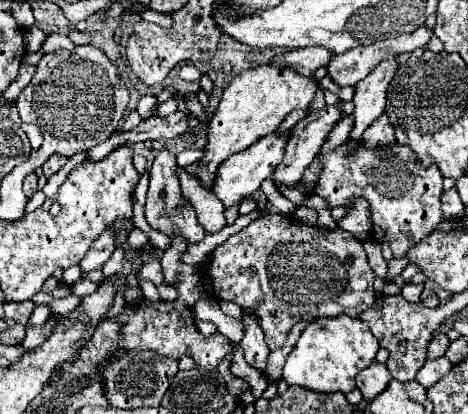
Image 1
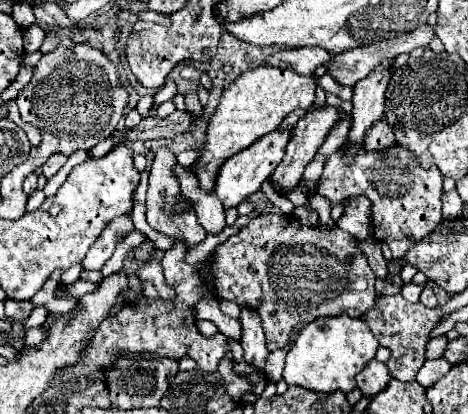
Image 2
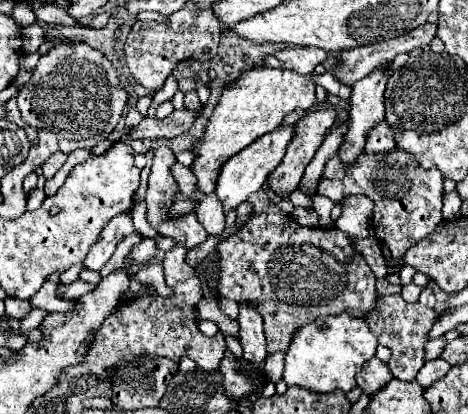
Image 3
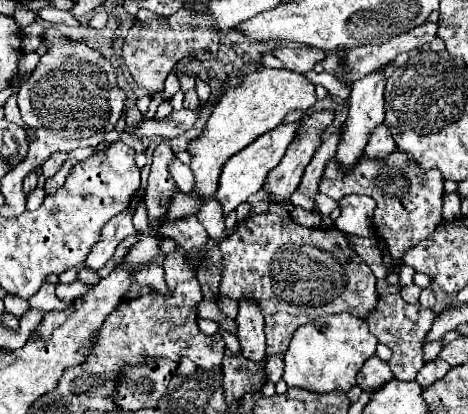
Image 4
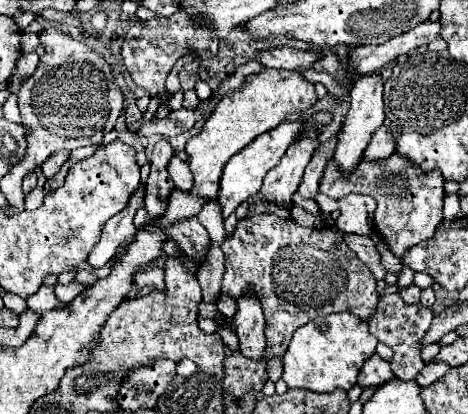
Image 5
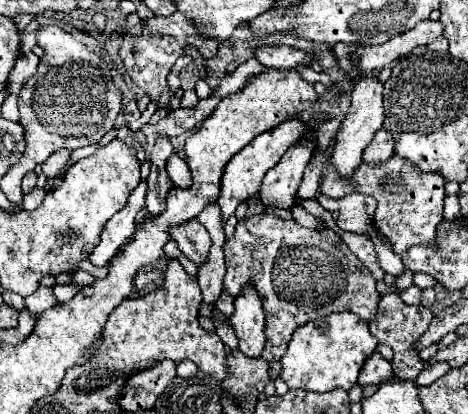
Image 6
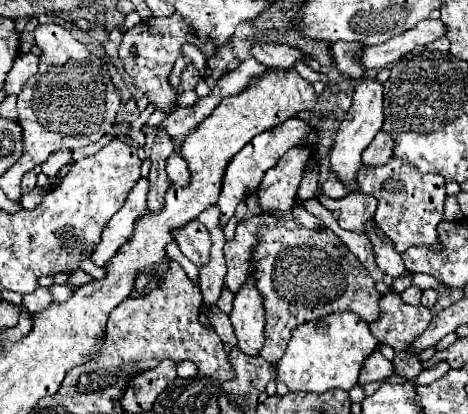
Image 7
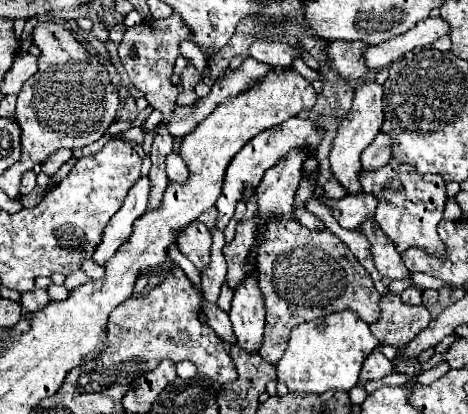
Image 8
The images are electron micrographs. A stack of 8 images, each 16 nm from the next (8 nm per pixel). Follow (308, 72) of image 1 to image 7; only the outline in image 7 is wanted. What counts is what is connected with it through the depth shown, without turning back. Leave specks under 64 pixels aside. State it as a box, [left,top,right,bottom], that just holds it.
[252,42,302,68]

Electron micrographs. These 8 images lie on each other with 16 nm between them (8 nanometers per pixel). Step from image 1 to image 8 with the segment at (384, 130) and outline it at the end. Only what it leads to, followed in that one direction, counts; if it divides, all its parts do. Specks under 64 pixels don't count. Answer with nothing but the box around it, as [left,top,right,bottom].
[362,132,390,170]

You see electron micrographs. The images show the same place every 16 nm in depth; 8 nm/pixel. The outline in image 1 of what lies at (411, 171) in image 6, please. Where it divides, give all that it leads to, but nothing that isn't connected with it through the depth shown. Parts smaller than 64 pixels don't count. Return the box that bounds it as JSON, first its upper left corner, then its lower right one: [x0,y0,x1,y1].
[314,142,442,258]

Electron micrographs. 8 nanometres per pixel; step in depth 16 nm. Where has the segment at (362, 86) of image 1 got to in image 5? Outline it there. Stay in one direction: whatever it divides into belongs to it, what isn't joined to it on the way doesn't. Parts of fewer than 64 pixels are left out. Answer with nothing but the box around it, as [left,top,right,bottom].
[332,74,384,176]

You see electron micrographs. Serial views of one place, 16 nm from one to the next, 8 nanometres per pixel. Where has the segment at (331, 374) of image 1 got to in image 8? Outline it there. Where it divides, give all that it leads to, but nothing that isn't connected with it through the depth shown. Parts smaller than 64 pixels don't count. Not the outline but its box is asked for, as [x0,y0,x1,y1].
[276,310,380,392]

